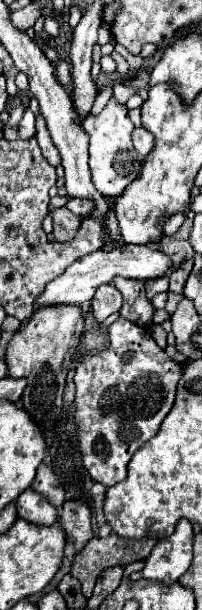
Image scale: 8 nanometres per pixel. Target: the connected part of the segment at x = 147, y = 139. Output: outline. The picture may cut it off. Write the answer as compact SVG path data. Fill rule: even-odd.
M135 128L133 144L135 144L135 150L139 152L139 156L145 158L155 146L155 136L149 130L145 130L145 128Z

